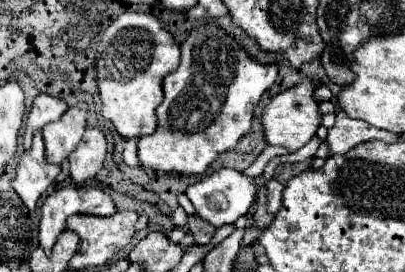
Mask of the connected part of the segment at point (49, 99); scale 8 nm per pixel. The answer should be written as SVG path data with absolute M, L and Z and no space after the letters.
M40 93L34 103L32 103L32 111L28 115L28 121L26 121L26 129L24 129L24 147L28 149L32 145L32 133L42 129L46 123L50 121L58 121L64 111L66 111L66 103L54 95L46 95L46 93Z

